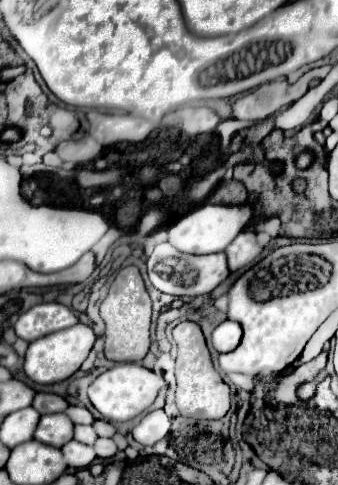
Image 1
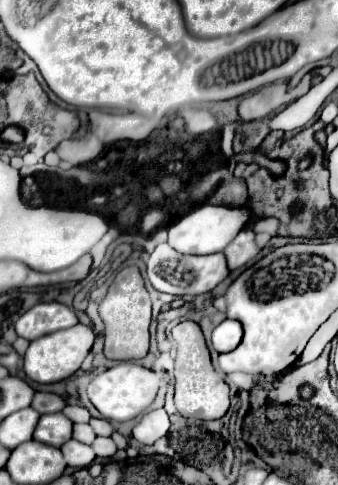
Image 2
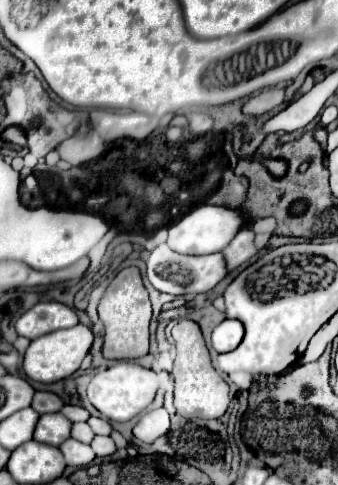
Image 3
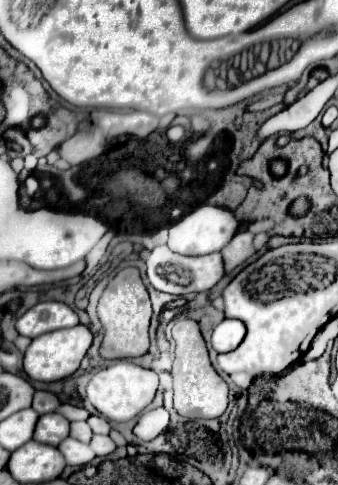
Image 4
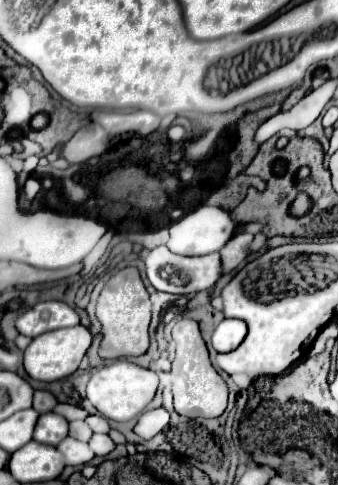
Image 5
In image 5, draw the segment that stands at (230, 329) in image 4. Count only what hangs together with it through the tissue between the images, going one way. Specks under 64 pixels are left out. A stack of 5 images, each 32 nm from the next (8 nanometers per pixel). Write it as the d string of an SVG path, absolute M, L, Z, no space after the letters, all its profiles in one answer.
M222 320L214 334L212 334L212 346L216 352L232 352L242 344L246 338L246 324L242 320Z

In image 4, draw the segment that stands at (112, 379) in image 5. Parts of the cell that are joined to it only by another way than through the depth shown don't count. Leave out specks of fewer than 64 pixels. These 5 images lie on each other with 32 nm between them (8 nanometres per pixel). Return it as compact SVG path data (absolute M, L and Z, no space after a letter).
M116 360L114 364L98 370L86 392L88 392L88 400L92 402L92 406L108 420L114 422L128 422L134 416L138 416L152 400L158 388L158 374L152 370L146 370L138 364L132 364L130 360Z

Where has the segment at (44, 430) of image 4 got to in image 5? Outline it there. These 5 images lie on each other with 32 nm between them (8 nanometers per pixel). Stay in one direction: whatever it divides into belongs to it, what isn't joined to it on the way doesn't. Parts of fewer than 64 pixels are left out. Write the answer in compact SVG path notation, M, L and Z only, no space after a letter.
M54 412L42 414L36 422L34 428L34 440L42 442L42 444L50 444L50 446L58 446L60 440L64 440L68 436L68 422Z

